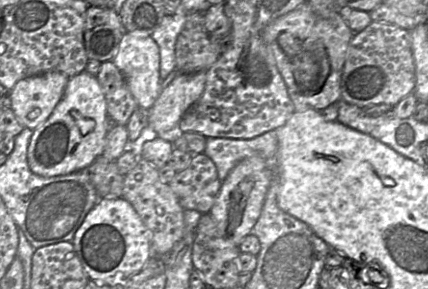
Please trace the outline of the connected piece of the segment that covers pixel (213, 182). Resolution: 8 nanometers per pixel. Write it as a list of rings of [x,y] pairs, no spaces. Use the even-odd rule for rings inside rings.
[[[205,154],[193,155],[190,165],[169,183],[184,210],[210,213],[222,181],[215,163]]]

